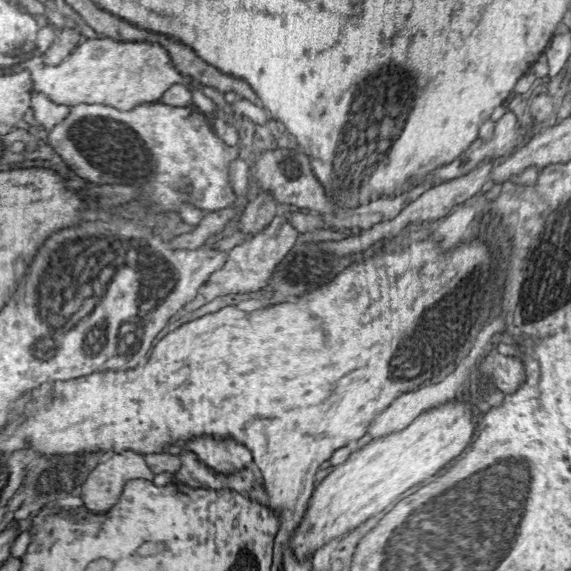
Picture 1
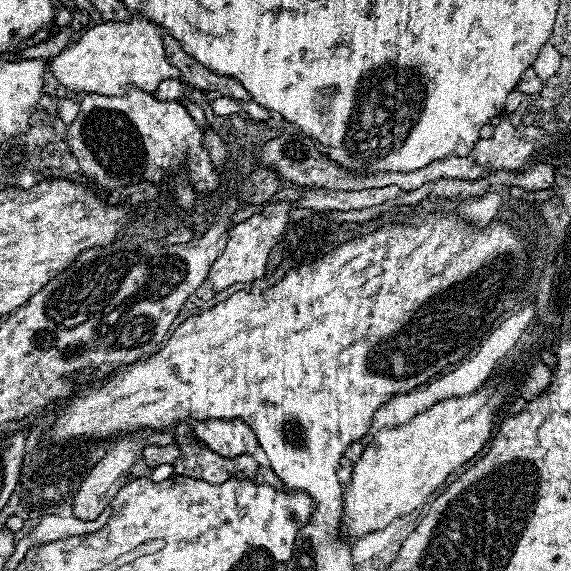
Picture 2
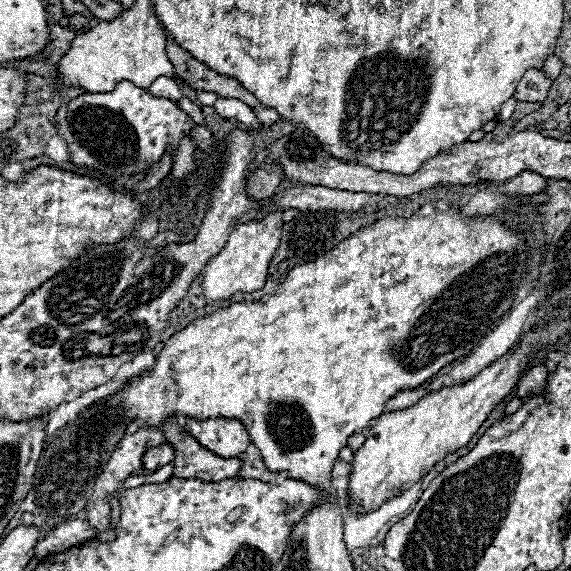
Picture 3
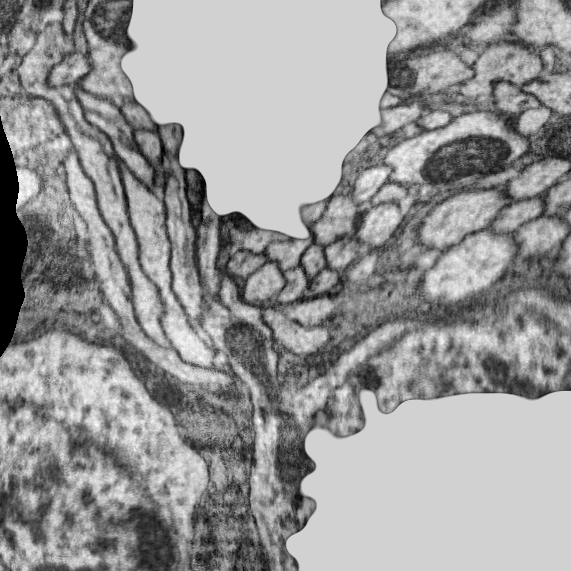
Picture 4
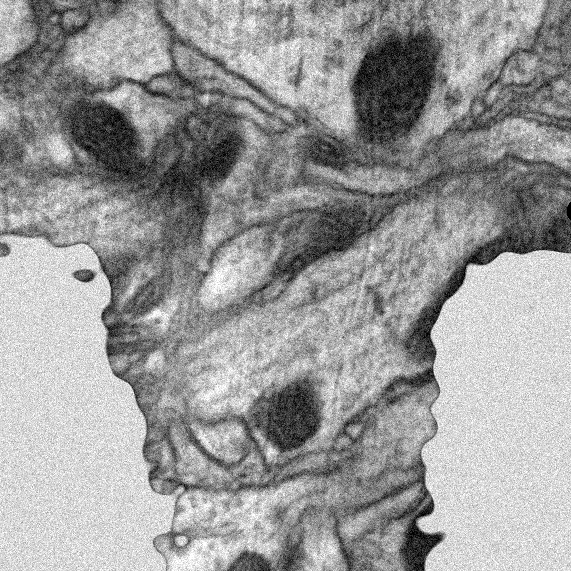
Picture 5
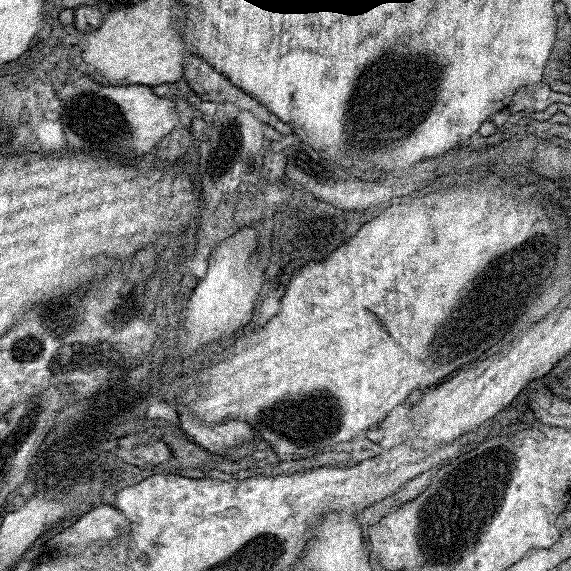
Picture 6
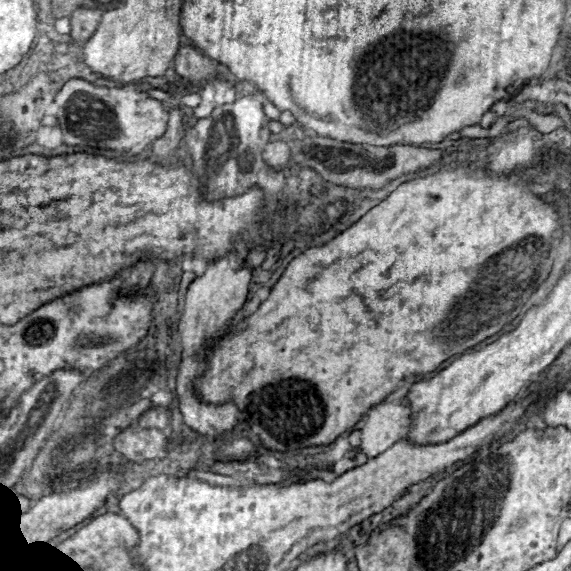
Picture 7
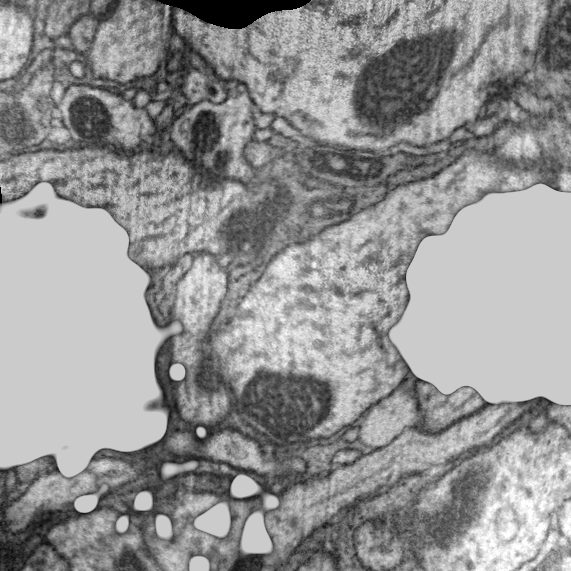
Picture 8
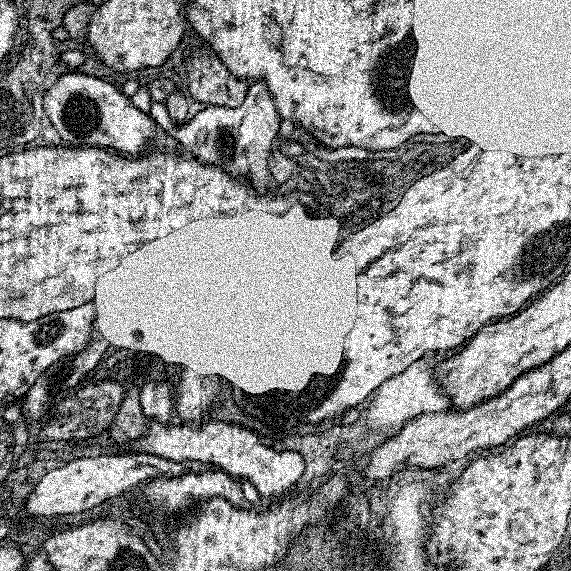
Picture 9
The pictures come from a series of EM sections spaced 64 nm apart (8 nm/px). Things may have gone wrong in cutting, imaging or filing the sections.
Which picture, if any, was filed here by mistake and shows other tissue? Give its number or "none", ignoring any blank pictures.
4

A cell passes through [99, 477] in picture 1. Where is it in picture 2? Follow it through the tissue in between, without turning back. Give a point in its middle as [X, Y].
[100, 487]

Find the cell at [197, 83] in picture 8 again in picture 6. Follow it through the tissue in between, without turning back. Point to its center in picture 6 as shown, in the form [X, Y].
[226, 111]

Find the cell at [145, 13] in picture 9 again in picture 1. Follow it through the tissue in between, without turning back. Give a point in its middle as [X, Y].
[102, 74]

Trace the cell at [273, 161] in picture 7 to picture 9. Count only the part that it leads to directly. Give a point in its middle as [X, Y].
[282, 167]

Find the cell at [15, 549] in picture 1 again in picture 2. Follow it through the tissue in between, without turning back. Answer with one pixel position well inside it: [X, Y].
[53, 528]

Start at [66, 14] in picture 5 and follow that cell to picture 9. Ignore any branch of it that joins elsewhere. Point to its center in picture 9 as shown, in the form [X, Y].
[75, 22]

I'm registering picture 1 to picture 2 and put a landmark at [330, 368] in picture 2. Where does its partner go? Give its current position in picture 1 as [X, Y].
[359, 373]

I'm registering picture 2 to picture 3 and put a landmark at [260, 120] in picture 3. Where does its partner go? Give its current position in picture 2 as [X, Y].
[262, 123]

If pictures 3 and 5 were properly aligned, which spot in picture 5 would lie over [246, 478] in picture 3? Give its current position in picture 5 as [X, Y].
[246, 485]

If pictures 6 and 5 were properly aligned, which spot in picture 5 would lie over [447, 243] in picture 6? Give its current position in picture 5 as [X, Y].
[445, 231]

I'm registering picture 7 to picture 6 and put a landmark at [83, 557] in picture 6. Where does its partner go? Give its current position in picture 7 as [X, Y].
[87, 565]

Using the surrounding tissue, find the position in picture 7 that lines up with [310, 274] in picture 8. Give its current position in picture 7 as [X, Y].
[325, 273]

